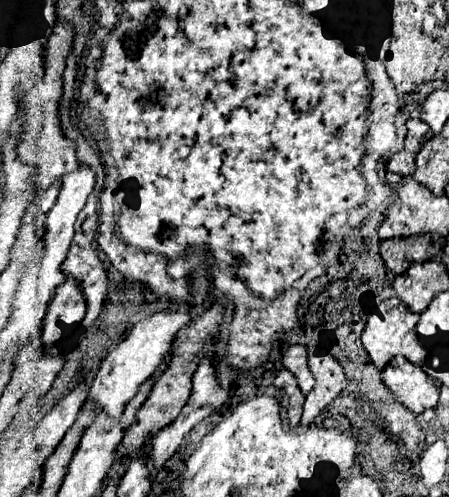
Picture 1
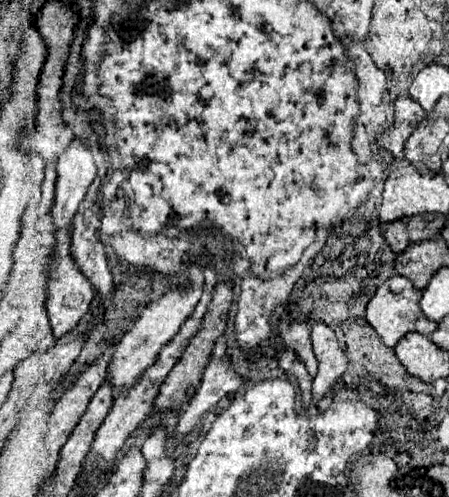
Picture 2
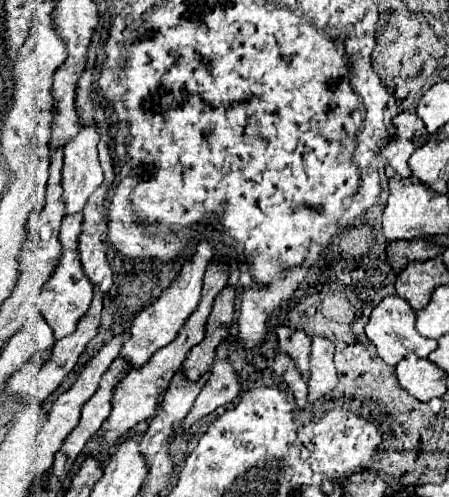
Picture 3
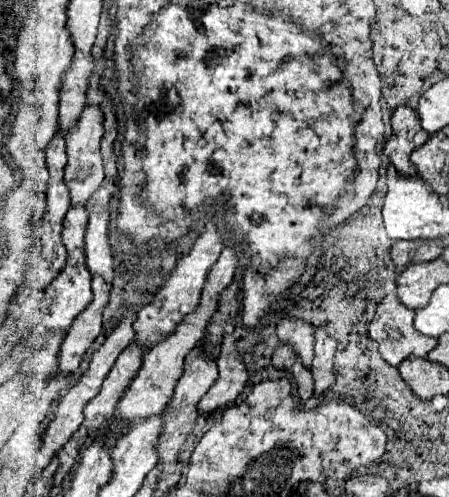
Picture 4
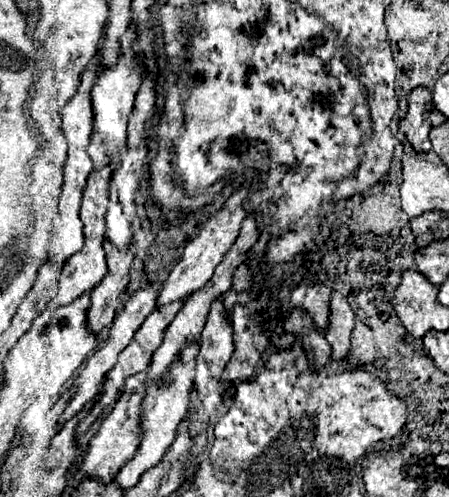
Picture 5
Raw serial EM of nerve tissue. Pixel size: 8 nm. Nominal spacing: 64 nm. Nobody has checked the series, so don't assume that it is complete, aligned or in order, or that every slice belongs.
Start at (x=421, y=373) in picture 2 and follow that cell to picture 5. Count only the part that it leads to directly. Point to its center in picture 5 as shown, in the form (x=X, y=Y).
(x=448, y=351)

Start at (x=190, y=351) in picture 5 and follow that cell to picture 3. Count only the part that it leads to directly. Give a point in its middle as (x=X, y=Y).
(x=122, y=479)

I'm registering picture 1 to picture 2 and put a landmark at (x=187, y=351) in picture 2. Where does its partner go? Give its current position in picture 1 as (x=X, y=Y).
(x=183, y=358)

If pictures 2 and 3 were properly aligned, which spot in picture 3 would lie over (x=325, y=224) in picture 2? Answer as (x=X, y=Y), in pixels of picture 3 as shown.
(x=325, y=240)

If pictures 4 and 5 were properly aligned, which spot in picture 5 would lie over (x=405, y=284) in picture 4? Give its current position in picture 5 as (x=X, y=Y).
(x=425, y=259)

